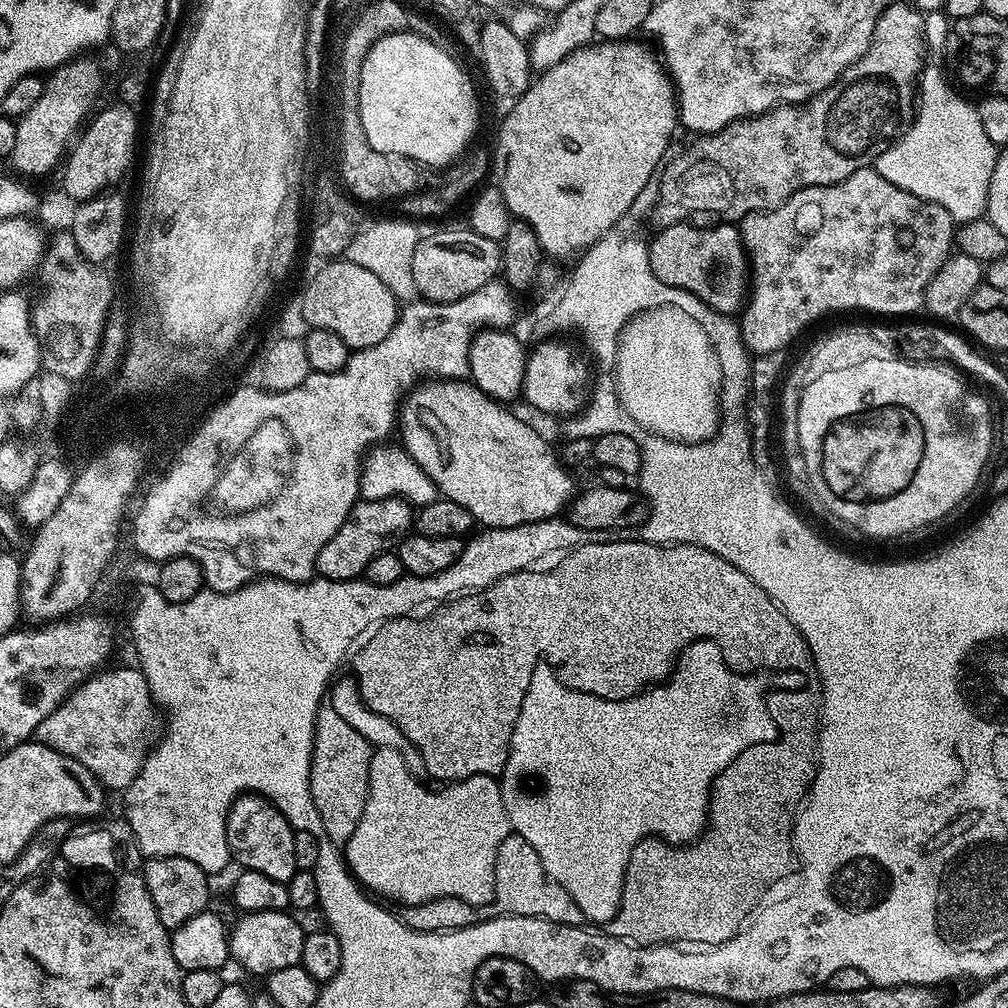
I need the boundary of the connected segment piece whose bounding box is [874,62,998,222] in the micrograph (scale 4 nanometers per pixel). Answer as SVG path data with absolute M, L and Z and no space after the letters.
M925 63L918 85L918 111L903 135L889 144L892 145L874 161L876 172L882 174L886 182L894 182L894 186L942 206L956 222L978 220L987 213L990 174L994 174L998 145L986 138L986 130L982 130L982 122L978 122L975 103L952 89L942 65Z

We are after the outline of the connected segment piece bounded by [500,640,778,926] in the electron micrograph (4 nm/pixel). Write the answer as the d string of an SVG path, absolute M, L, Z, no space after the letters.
M693 640L683 652L680 653L667 682L653 686L638 696L631 696L629 700L607 700L598 698L594 694L586 694L566 686L556 676L556 669L545 659L539 659L532 667L529 688L525 691L522 706L518 712L518 722L514 722L514 734L510 742L508 760L505 762L500 789L506 806L506 814L512 823L513 833L521 835L541 860L541 866L551 883L559 886L560 891L570 894L582 910L585 921L596 926L607 925L614 919L620 908L620 899L624 889L624 875L630 862L630 854L636 849L640 840L652 837L660 838L688 838L695 823L699 822L701 807L705 798L704 784L708 783L709 776L716 772L721 765L727 764L740 748L752 741L768 740L769 737L777 739L778 731L774 718L768 709L766 697L770 687L760 674L737 674L728 667L724 660L722 650L712 640Z

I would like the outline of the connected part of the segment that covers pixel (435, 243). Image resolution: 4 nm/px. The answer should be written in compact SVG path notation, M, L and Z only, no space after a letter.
M468 226L452 228L449 232L421 235L414 250L413 276L417 293L433 304L454 302L485 284L494 275L494 268L502 262L497 241L473 232Z

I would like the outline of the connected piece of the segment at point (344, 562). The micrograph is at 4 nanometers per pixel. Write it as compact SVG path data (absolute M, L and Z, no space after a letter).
M399 495L386 496L377 500L357 499L356 505L348 511L348 517L342 522L340 529L328 539L326 546L322 546L322 550L316 559L316 572L326 580L355 579L363 573L364 567L367 566L370 558L389 547L388 539L391 536L397 535L396 537L399 537L401 534L407 533L413 527L413 524L413 505Z

